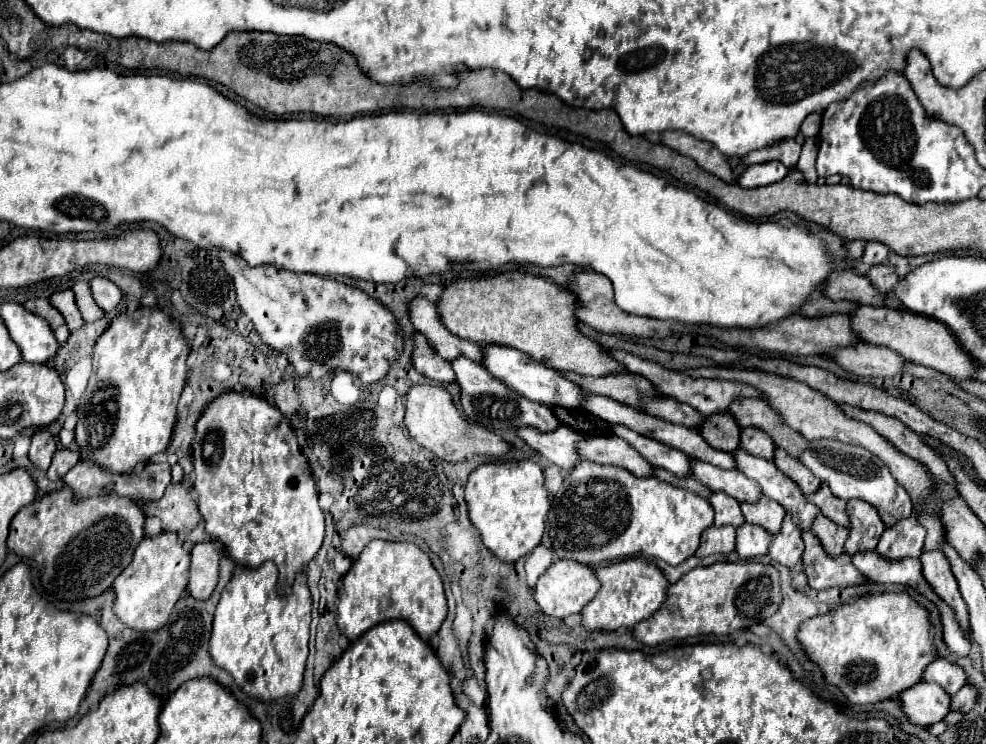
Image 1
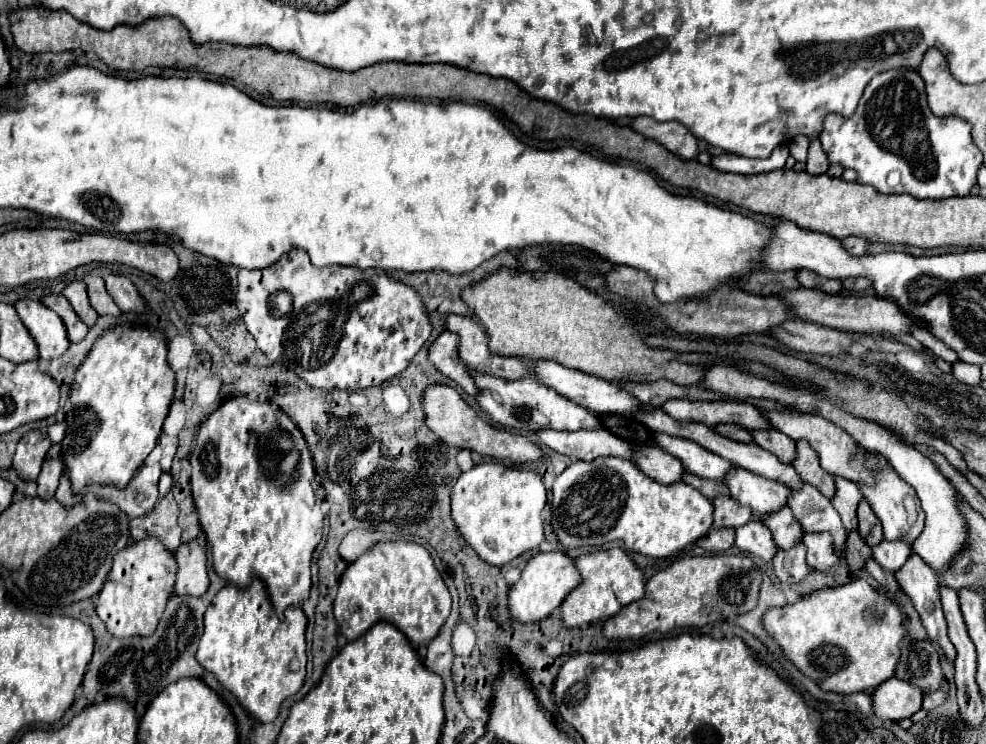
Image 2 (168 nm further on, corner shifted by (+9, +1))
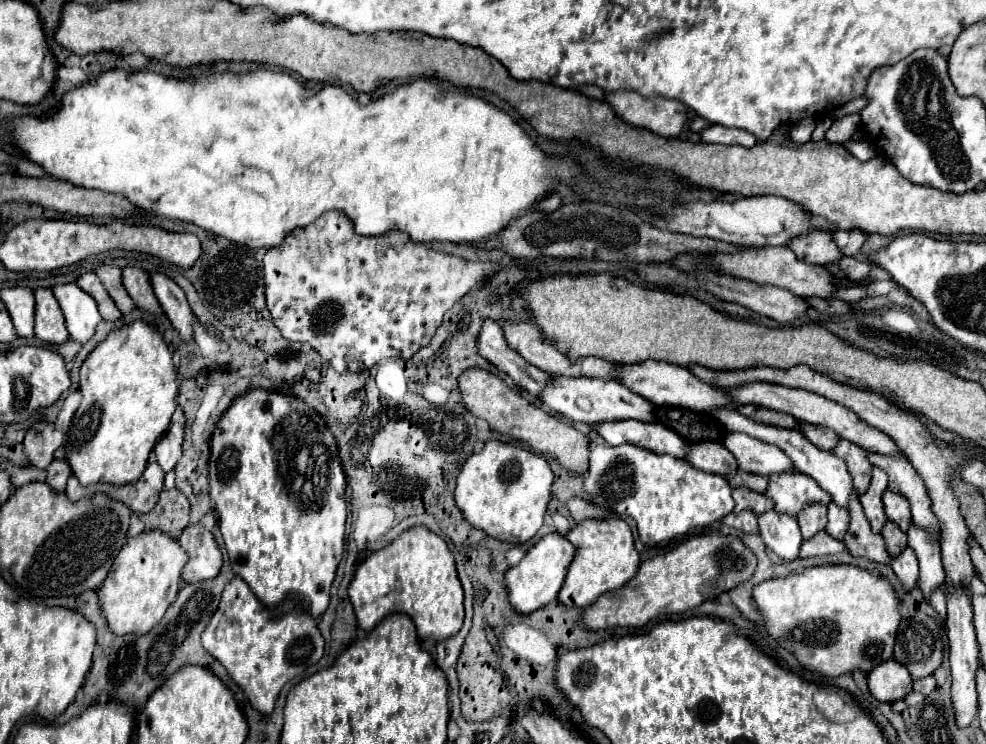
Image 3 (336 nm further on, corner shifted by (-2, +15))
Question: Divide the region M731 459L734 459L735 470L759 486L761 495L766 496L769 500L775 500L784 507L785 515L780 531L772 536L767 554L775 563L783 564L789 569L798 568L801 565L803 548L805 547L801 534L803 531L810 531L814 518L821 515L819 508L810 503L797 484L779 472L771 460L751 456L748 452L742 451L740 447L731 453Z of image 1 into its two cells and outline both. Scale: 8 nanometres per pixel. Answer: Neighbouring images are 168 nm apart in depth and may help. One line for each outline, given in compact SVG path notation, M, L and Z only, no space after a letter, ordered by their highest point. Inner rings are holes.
M740 447L731 453L731 459L734 459L735 470L759 486L761 495L780 503L785 510L790 511L792 521L802 531L810 531L812 521L821 513L792 479L779 472L771 460L751 456Z
M785 510L780 531L772 536L768 548L768 556L775 563L783 564L789 569L796 569L801 565L803 540L801 528L792 521L789 510Z

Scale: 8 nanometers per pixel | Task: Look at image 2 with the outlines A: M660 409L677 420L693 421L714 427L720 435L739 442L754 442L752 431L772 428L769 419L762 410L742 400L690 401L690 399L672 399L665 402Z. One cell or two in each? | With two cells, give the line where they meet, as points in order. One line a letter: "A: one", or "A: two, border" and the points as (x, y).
A: two, border (713, 426), (723, 422), (730, 422), (740, 424), (751, 431)

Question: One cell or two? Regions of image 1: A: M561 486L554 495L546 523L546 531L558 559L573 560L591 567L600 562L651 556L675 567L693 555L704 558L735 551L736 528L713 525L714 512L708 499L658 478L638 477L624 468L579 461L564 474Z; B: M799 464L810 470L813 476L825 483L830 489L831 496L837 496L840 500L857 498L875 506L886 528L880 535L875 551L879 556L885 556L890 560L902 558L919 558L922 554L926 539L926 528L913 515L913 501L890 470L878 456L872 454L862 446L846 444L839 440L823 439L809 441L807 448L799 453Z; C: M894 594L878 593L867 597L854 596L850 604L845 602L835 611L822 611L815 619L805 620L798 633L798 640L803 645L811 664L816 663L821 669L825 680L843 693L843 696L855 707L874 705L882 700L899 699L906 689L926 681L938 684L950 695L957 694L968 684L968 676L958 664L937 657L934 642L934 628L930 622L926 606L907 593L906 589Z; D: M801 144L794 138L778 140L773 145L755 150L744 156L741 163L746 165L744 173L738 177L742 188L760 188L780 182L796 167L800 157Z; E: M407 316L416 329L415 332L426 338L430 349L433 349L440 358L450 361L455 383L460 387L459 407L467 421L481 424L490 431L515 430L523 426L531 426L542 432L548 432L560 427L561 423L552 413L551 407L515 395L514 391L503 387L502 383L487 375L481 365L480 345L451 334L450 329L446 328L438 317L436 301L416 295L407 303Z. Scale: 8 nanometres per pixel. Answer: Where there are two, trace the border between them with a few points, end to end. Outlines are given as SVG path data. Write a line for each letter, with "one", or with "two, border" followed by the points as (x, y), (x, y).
A: two, border (712, 525), (699, 536), (698, 544), (693, 554)
B: two, border (913, 516), (902, 518), (894, 525), (886, 527)
C: two, border (937, 657), (924, 671), (923, 680)
D: two, border (746, 166), (763, 161), (777, 160), (788, 171)
E: two, border (450, 361), (462, 355), (480, 363)

